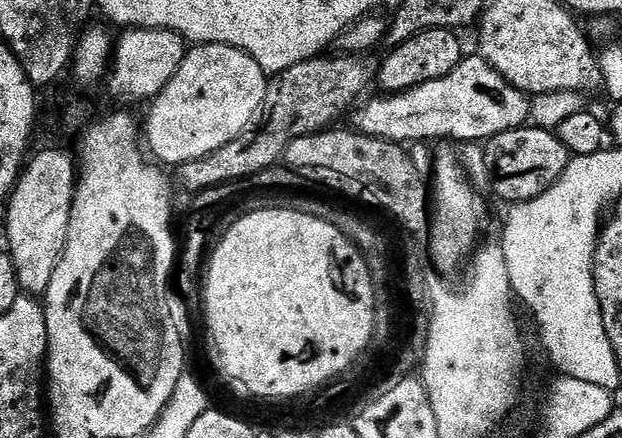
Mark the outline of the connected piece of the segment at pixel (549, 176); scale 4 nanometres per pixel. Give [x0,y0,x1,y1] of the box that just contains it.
[483,124,570,204]

